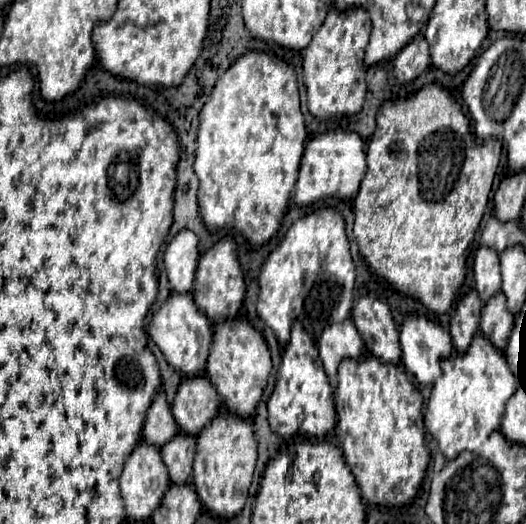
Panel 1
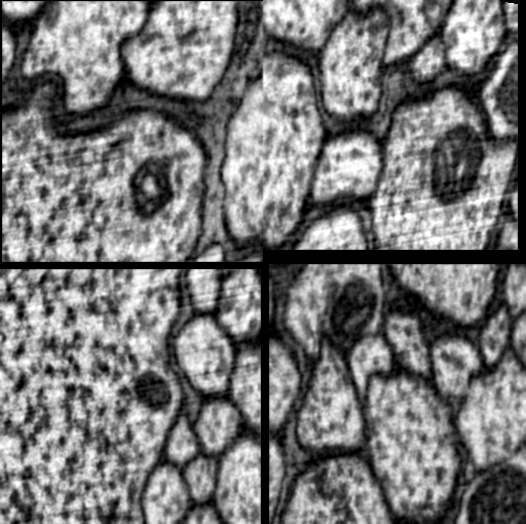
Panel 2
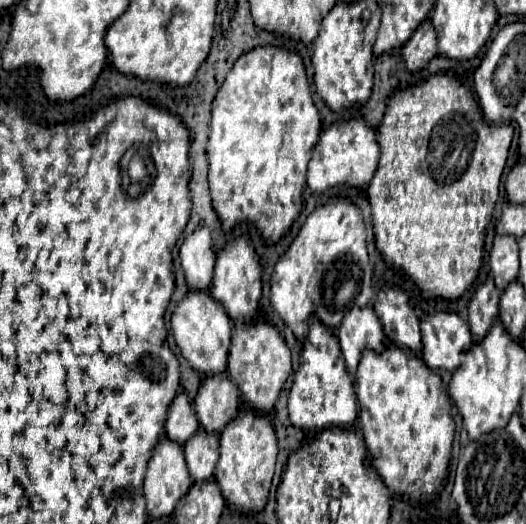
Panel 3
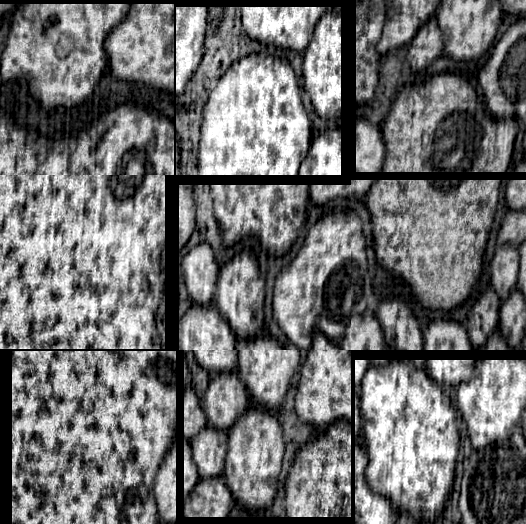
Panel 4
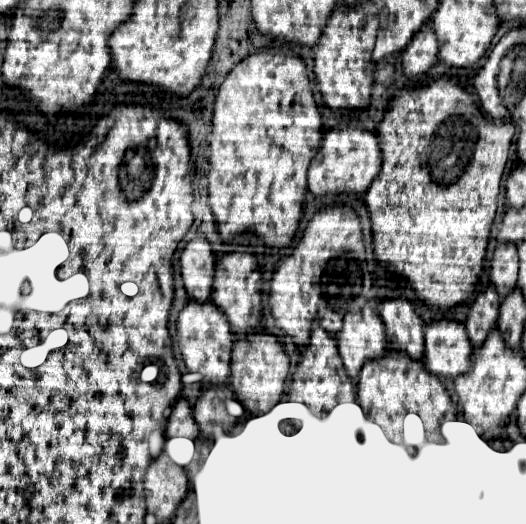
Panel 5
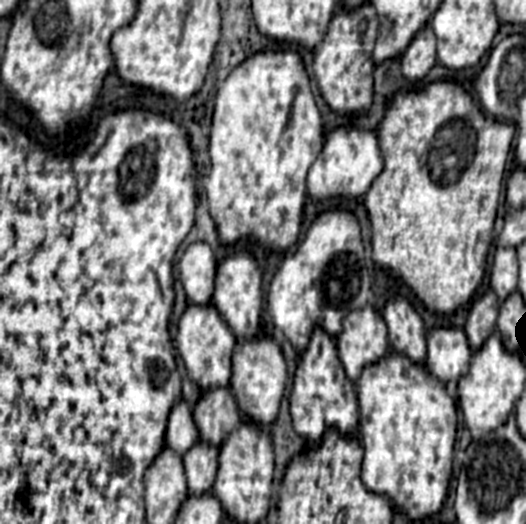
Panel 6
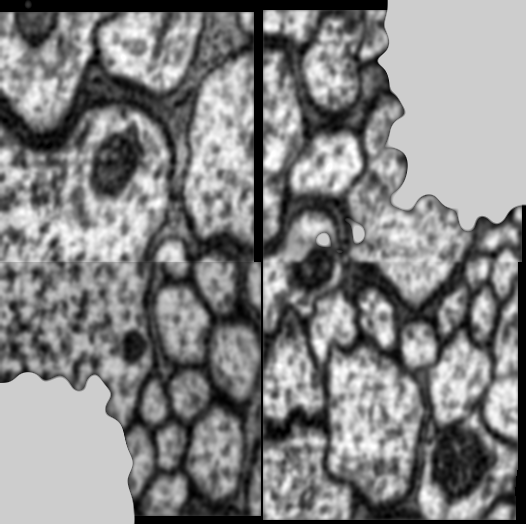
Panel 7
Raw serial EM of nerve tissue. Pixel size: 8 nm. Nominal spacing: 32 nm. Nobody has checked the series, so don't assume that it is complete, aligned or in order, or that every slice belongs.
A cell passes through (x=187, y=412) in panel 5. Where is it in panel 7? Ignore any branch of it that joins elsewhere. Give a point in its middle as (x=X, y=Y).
(x=154, y=410)

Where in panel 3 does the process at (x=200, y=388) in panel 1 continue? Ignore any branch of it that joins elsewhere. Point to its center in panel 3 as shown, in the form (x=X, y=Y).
(x=218, y=400)

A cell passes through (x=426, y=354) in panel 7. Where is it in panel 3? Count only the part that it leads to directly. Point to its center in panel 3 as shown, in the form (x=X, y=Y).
(x=445, y=334)

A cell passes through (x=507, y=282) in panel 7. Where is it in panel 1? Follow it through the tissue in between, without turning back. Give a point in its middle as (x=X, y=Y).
(x=516, y=269)

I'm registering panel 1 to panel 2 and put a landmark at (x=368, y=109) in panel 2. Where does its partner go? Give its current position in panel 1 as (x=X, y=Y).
(x=351, y=110)

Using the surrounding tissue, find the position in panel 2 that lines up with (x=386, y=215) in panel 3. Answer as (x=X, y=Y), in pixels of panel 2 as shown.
(x=388, y=229)

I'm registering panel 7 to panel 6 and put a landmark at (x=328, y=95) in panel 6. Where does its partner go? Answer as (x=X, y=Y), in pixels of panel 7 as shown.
(x=313, y=92)

